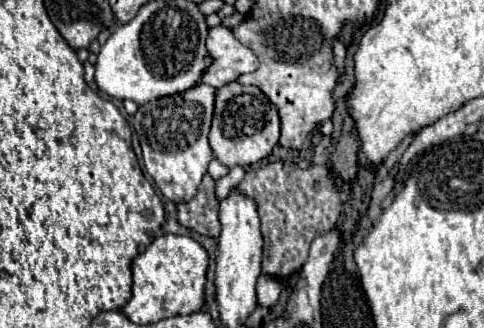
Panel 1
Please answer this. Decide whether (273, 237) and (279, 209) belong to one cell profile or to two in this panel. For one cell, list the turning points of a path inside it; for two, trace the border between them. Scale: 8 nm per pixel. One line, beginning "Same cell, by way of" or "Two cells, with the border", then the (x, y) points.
Same cell, by way of (276, 223)

